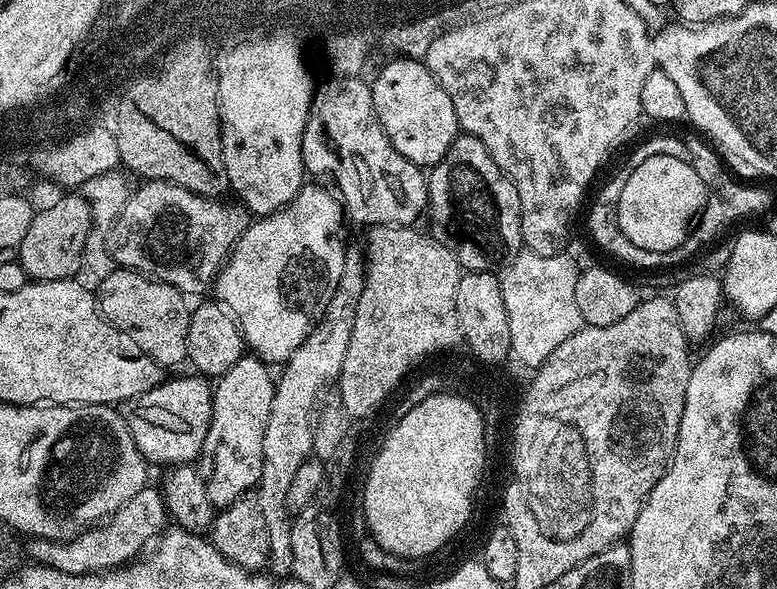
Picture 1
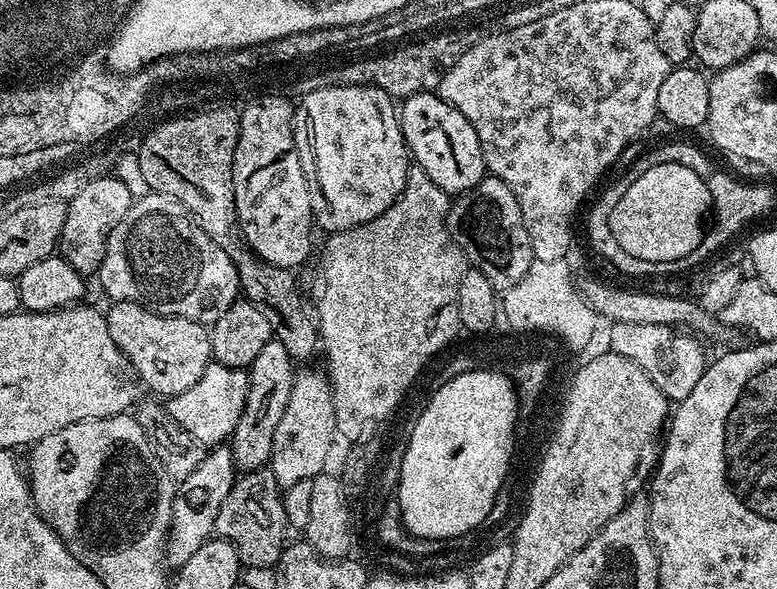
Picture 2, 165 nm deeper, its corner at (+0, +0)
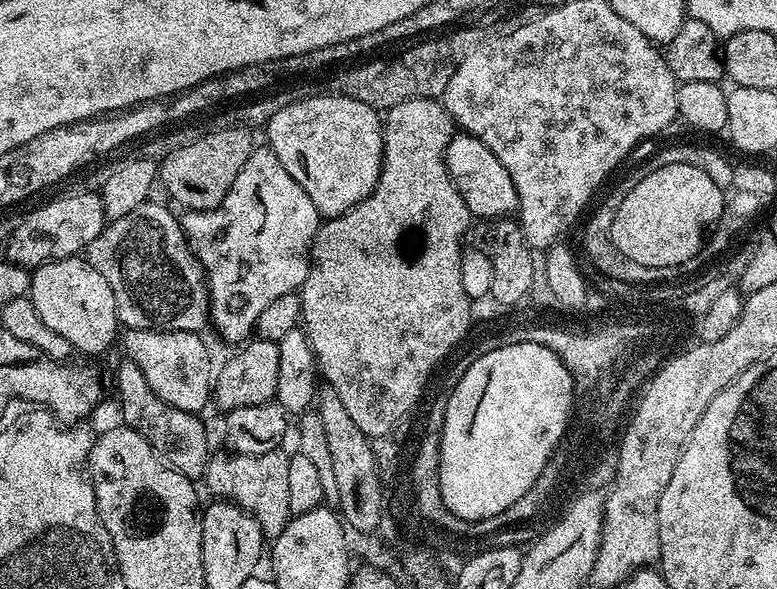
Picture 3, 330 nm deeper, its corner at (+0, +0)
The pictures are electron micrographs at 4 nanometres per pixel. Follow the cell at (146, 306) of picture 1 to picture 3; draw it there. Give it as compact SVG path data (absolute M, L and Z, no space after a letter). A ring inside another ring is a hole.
M130 328L123 333L123 355L133 360L142 370L150 390L170 406L197 414L210 404L214 392L214 364L212 356L204 345L200 332L159 332L145 328Z

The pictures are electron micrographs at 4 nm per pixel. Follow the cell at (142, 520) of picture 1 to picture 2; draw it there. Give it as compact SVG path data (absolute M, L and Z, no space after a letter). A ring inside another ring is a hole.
M212 446L205 451L195 470L179 481L178 491L172 497L172 522L168 525L166 541L166 560L173 569L181 568L190 554L213 538L218 510L222 510L222 502L226 502L226 494L230 494L237 479L238 469L231 447Z

